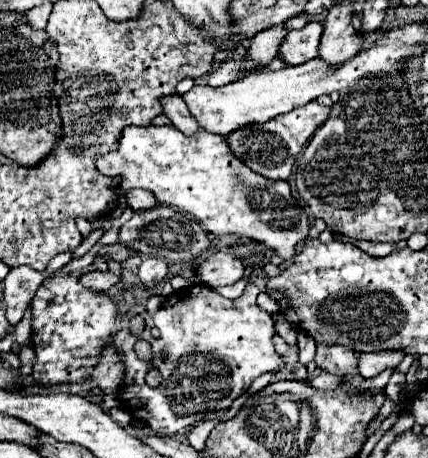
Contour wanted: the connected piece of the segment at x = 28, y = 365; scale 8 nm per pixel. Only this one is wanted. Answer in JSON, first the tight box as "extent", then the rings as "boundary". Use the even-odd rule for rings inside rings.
{"extent":[19,345,35,375],"boundary":[[[23,345],[23,347],[21,347],[19,359],[21,359],[21,369],[19,369],[19,371],[21,371],[23,375],[29,375],[31,369],[33,369],[33,361],[35,361],[35,353],[33,353],[31,345]]]}

